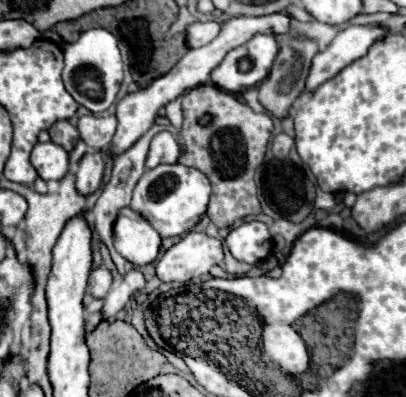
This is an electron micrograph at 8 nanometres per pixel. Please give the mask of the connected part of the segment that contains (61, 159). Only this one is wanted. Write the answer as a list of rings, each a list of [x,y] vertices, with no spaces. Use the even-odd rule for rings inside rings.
[[[52,141],[36,143],[30,153],[30,163],[36,169],[38,177],[44,181],[60,181],[68,173],[68,153]]]

